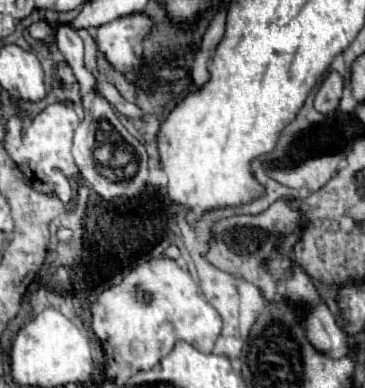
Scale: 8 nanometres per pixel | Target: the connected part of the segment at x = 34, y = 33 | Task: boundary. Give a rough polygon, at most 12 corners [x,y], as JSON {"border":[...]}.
{"border":[[35,21],[29,27],[31,37],[47,39],[55,27],[45,21]]}

